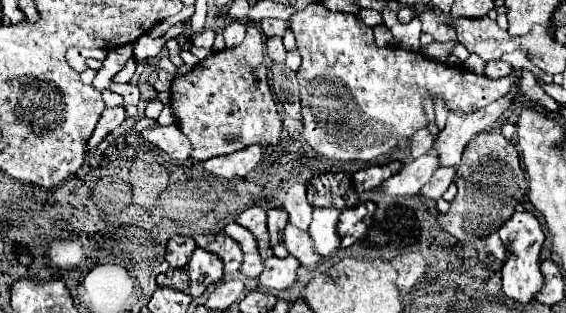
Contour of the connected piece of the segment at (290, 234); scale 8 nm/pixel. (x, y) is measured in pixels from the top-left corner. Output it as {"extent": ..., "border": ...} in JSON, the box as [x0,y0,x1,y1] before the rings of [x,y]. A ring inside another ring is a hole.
{"extent":[282,225,320,267],"border":[[[286,225],[284,233],[282,233],[282,243],[284,243],[286,251],[300,261],[300,265],[304,265],[304,267],[318,265],[320,257],[312,255],[312,243],[308,243],[308,231],[300,231],[292,225]]]}

